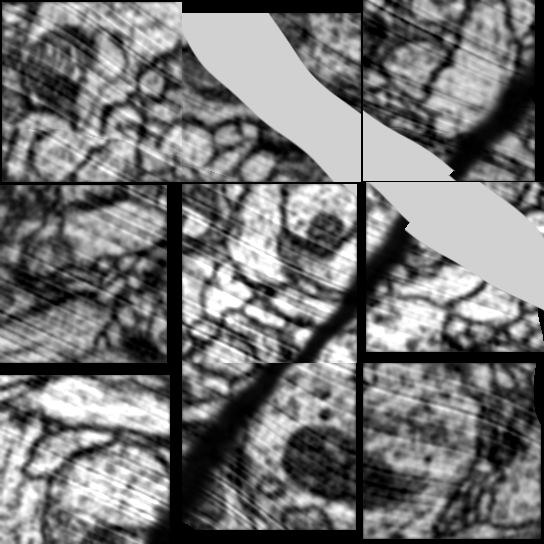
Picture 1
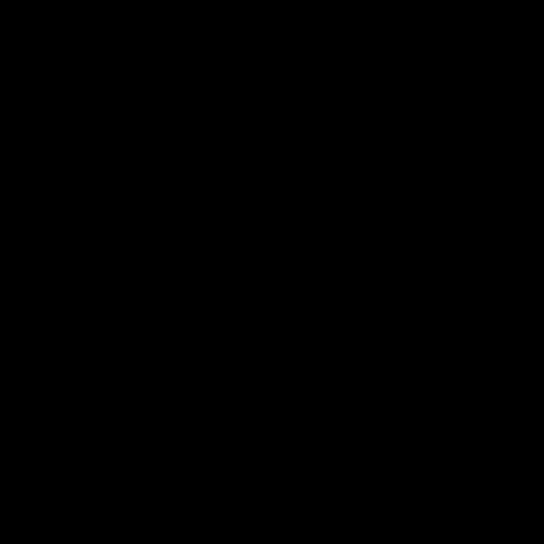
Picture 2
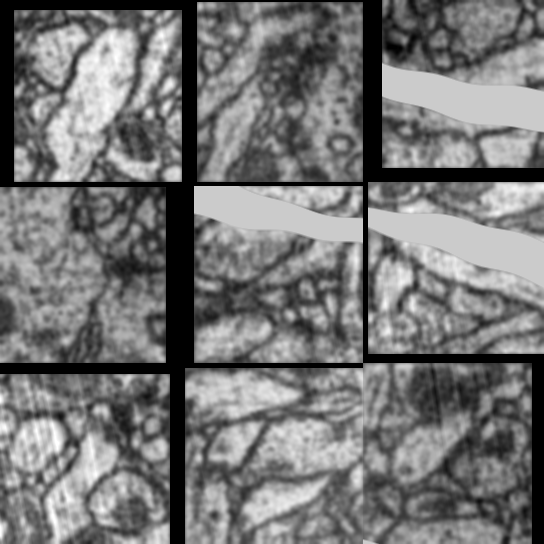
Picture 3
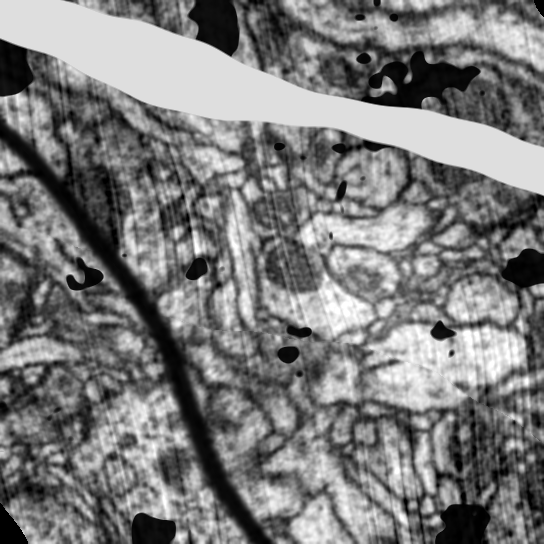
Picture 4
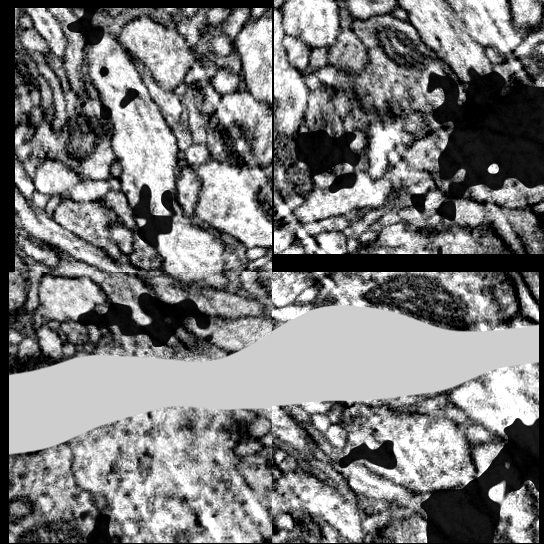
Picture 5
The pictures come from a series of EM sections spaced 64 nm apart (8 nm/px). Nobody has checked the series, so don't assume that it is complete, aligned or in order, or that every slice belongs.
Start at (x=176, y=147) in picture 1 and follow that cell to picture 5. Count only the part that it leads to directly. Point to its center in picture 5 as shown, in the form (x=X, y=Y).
(x=311, y=13)

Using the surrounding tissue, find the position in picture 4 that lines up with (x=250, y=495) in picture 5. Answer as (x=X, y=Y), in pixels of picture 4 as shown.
(x=147, y=410)

